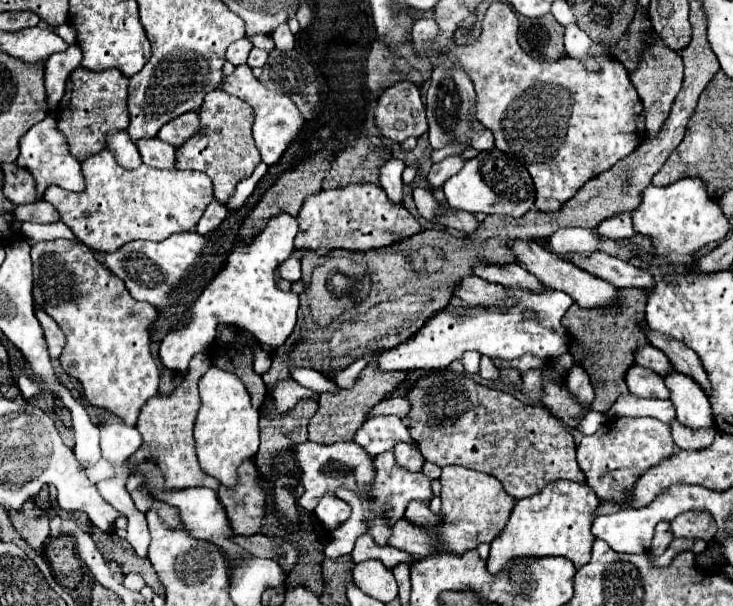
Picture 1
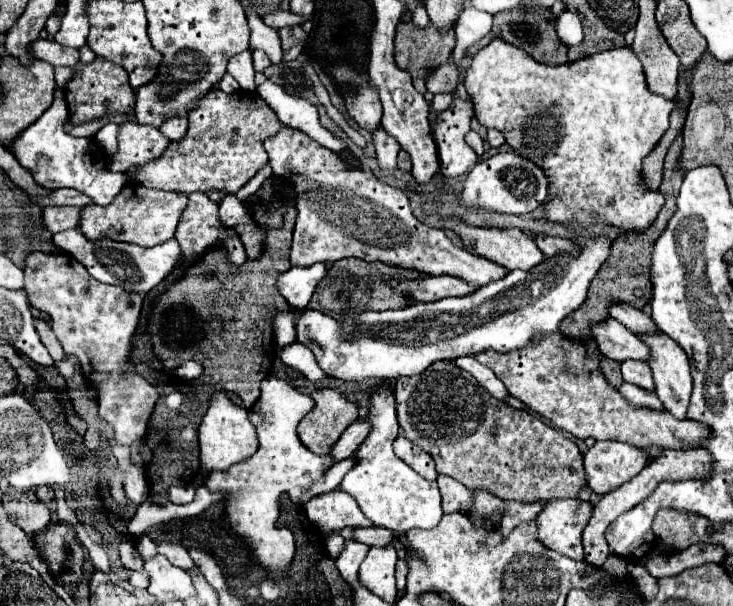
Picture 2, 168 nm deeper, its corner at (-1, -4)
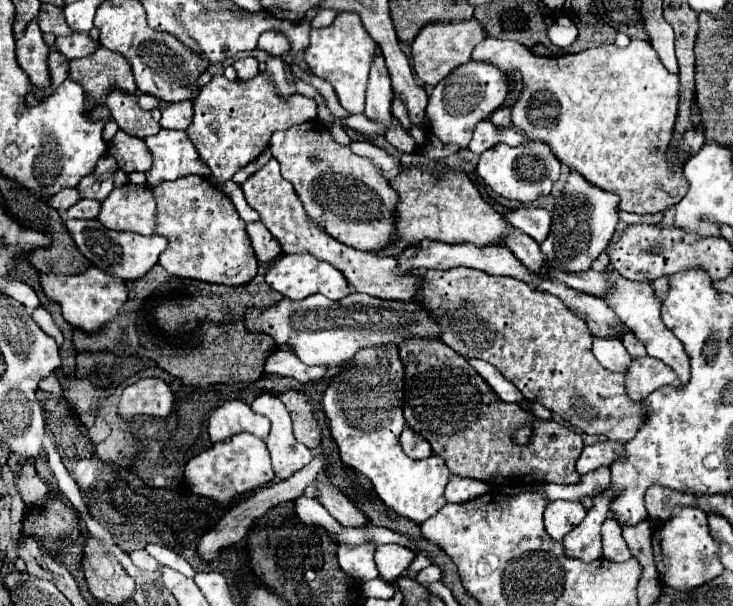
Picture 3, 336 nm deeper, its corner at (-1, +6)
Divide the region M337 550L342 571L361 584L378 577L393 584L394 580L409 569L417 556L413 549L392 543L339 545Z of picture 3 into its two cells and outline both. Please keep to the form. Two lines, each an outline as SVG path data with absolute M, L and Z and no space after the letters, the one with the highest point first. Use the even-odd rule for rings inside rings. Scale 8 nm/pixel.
M371 543L358 546L339 545L338 562L342 566L342 571L361 584L378 578L379 573L375 564L376 549L377 545Z
M398 544L377 545L375 564L379 577L387 583L392 583L402 573L409 569L415 561L417 552Z

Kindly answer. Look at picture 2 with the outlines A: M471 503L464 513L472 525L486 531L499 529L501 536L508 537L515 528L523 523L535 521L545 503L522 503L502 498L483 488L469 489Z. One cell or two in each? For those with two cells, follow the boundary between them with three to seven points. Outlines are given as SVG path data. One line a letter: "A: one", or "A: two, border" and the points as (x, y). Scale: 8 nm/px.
A: two, border (506, 501), (505, 509), (499, 521), (499, 528)

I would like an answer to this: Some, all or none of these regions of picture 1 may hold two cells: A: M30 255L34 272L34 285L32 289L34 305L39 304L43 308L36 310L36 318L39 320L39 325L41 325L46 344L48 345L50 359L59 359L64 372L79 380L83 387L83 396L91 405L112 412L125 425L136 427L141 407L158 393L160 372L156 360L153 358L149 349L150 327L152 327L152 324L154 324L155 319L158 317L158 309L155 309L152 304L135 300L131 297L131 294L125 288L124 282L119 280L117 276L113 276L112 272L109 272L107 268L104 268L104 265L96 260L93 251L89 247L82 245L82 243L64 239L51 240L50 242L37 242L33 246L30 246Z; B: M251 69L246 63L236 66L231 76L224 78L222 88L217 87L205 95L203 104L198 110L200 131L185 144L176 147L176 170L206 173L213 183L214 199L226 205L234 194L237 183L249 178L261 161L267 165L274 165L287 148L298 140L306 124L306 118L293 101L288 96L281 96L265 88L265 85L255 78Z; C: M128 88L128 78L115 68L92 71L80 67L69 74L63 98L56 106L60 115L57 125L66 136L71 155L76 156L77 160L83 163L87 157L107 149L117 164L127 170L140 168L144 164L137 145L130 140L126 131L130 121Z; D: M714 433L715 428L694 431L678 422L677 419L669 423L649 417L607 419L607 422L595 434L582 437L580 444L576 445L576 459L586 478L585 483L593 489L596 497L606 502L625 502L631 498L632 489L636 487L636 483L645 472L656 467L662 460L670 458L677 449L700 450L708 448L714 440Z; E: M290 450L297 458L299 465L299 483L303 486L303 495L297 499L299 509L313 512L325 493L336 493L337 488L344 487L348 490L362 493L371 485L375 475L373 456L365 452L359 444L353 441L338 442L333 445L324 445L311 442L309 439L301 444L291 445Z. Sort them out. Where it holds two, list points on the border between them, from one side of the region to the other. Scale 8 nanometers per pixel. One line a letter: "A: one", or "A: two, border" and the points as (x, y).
A: two, border (41, 309), (58, 325), (64, 335), (64, 345), (62, 352), (58, 356), (59, 358)
B: two, border (221, 89), (240, 97), (253, 110), (251, 134), (262, 160)
C: two, border (125, 130), (111, 131), (105, 139), (106, 148)
D: two, border (668, 423), (672, 441), (677, 448)
E: one

